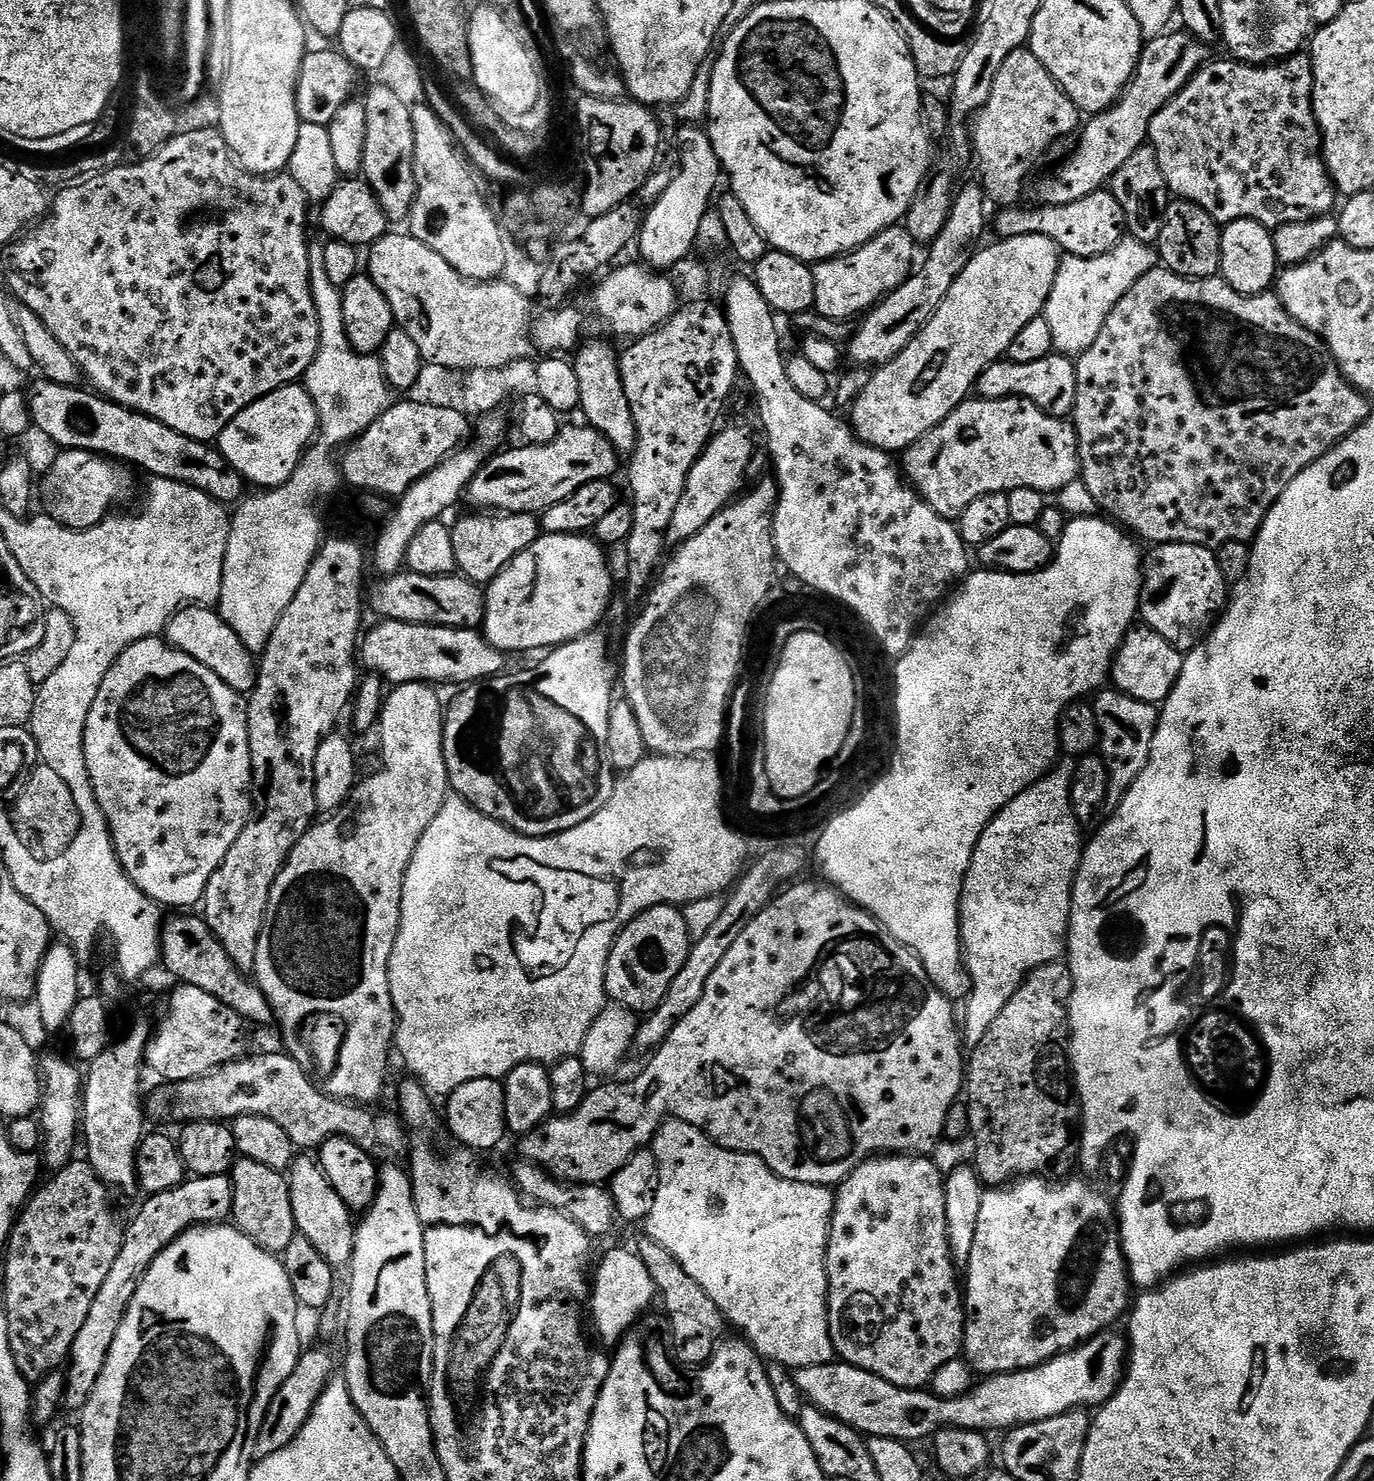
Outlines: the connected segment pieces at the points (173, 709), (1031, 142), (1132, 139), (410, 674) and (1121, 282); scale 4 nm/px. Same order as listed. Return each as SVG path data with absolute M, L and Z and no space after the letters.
M160 638L139 640L130 645L116 659L116 665L106 674L102 686L98 690L98 698L94 698L94 706L90 706L89 716L84 727L84 753L86 766L90 770L90 782L94 786L94 794L98 798L98 806L109 823L113 846L117 858L120 859L126 875L140 887L151 900L161 906L176 908L172 910L188 910L191 904L199 905L204 899L204 891L218 866L222 866L222 858L230 854L230 846L242 834L252 814L252 755L250 754L250 734L248 733L248 705L245 697L236 692L214 670L206 670L202 662L194 662L190 654L173 648L171 644Z
M1027 47L1014 50L998 78L994 78L994 90L974 117L970 128L970 143L974 149L974 160L980 163L980 176L984 195L996 206L1008 206L1020 196L1024 188L1024 160L1040 156L1055 140L1068 136L1079 129L1082 113L1076 103L1063 92L1058 82L1034 58Z
M1183 30L1169 31L1163 36L1155 36L1145 43L1136 73L1124 88L1123 94L1105 112L1095 113L1092 120L1083 125L1084 137L1076 148L1076 153L1068 160L1068 165L1056 176L1053 184L1040 188L1039 203L1053 208L1066 208L1070 202L1078 202L1090 194L1101 191L1111 181L1112 175L1126 163L1126 158L1134 150L1145 147L1148 124L1162 110L1167 100L1173 100L1190 82L1198 69L1209 63L1209 45Z
M384 620L377 628L363 633L362 643L358 648L358 656L368 667L367 671L379 674L389 685L425 683L433 686L440 684L456 684L467 686L480 681L499 677L504 668L505 653L489 644L479 631L470 628L447 628L446 626L430 626L429 624L411 624L397 620Z
M1125 235L1118 246L1106 254L1098 254L1094 258L1065 255L1060 261L1050 298L1044 303L1042 313L1046 322L1050 322L1055 351L1061 356L1078 358L1090 350L1114 306L1118 306L1118 302L1132 289L1134 282L1138 282L1138 278L1157 267L1157 249L1129 235Z

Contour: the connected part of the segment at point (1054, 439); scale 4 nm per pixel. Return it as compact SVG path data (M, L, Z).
M969 398L960 404L949 416L943 420L934 430L930 430L918 442L914 442L902 453L902 472L909 484L919 492L925 502L940 516L949 518L959 518L962 510L966 510L966 506L970 506L970 502L974 502L974 498L982 498L982 494L990 494L991 492L1013 492L1015 488L1029 488L1030 490L1038 490L1045 494L1057 494L1062 491L1066 485L1075 481L1080 474L1080 455L1078 454L1078 446L1076 445L1075 427L1067 419L1053 416L1051 411L1040 408L1037 404L1030 403L1029 400L1021 400L1013 398L1011 400L982 400L979 398Z

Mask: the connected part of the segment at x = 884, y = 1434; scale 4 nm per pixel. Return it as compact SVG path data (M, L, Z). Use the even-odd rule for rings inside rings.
M1105 1330L1037 1368L981 1379L981 1384L979 1381L961 1396L935 1396L930 1390L899 1388L858 1366L843 1362L797 1368L794 1379L801 1397L807 1403L809 1400L815 1411L832 1416L865 1437L927 1441L944 1428L993 1434L999 1428L1011 1430L1058 1414L1099 1409L1101 1404L1116 1395L1128 1350L1121 1333L1119 1336L1116 1330Z

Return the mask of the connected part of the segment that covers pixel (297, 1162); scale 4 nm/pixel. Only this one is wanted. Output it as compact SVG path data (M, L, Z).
M297 1155L292 1162L291 1168L286 1173L288 1189L290 1190L290 1206L294 1206L296 1231L310 1242L310 1246L314 1246L314 1250L318 1250L318 1254L322 1254L322 1258L326 1258L326 1262L332 1264L333 1269L347 1269L352 1262L354 1238L356 1237L356 1224L354 1223L353 1213L349 1212L346 1202L342 1202L342 1198L338 1198L338 1190L334 1190L330 1186L330 1182L320 1168L319 1163L313 1157L311 1160L308 1156L311 1155Z

